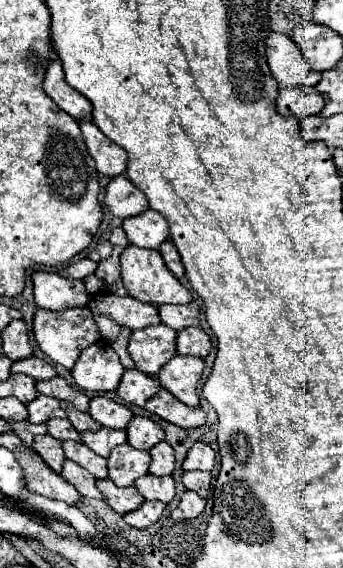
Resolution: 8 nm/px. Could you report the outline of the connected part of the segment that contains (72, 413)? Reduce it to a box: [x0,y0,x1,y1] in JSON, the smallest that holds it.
[60,402,100,432]

